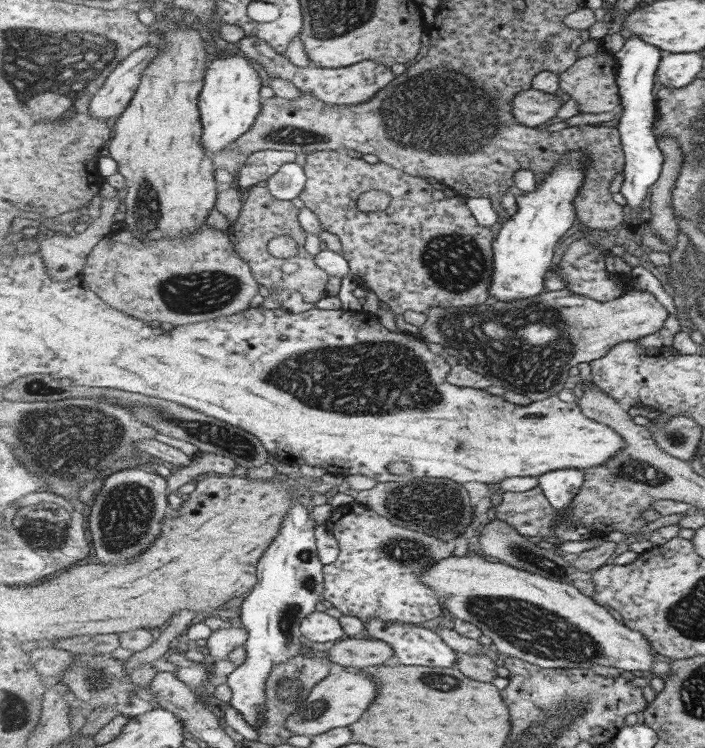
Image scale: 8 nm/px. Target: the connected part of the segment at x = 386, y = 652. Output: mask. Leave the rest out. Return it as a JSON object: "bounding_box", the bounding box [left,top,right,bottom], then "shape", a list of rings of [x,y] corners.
{"bounding_box":[325,637,396,670],"shape":[[[348,637],[337,641],[325,655],[335,664],[358,670],[383,664],[396,656],[393,648],[383,640]]]}

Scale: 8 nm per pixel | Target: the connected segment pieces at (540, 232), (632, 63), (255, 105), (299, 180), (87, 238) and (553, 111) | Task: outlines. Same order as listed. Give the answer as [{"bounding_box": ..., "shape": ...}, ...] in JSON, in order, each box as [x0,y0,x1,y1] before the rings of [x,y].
[{"bounding_box":[489,152,590,303],"shape":[[[573,152],[555,173],[545,176],[534,191],[516,196],[518,210],[503,224],[493,243],[495,272],[489,287],[491,297],[513,303],[541,296],[547,291],[545,276],[554,262],[555,246],[573,226],[575,218],[579,218],[575,199],[583,187],[583,181],[587,179],[588,164],[590,156],[587,157],[585,152]]]},{"bounding_box":[614,35,666,210],"shape":[[[637,35],[629,37],[623,48],[616,53],[620,66],[614,76],[621,98],[620,105],[623,106],[617,128],[621,133],[627,161],[619,192],[627,200],[626,207],[633,210],[643,210],[645,198],[649,196],[652,186],[661,178],[666,162],[664,151],[653,133],[657,122],[657,100],[653,98],[653,88],[655,88],[655,76],[658,76],[662,64],[663,51]]]},{"bounding_box":[200,53,266,152],"shape":[[[240,53],[215,59],[205,75],[204,90],[200,95],[201,120],[204,125],[203,148],[207,152],[221,152],[229,148],[253,128],[264,108],[261,88],[266,84],[262,71],[249,58]]]},{"bounding_box":[266,162,306,200],"shape":[[[293,162],[282,167],[280,172],[266,181],[266,184],[273,196],[279,200],[295,200],[303,192],[306,182],[304,168]]]},{"bounding_box":[39,193,123,281],"shape":[[[122,193],[111,198],[102,198],[101,215],[94,221],[90,221],[89,226],[79,234],[56,234],[53,237],[41,242],[39,250],[43,253],[47,273],[53,277],[53,280],[67,281],[67,279],[81,276],[87,264],[91,251],[103,240],[103,236],[111,230],[115,222],[113,214],[123,208]]]},{"bounding_box":[513,89,566,127],"shape":[[[530,89],[522,91],[513,100],[513,113],[519,123],[529,127],[539,126],[543,122],[549,122],[559,114],[563,108],[566,97],[555,96],[547,92]]]}]

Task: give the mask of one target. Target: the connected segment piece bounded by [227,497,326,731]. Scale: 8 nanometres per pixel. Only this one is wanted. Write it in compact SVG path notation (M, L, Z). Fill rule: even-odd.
M296 497L294 506L285 520L284 528L273 545L261 556L258 566L258 584L253 587L253 592L241 603L241 610L237 620L249 633L249 639L244 648L247 652L247 661L237 667L227 676L227 684L233 689L230 704L235 706L257 731L265 724L265 712L267 712L267 680L277 664L285 664L301 655L301 648L305 644L306 637L301 631L301 624L309 614L317 610L317 604L325 593L324 569L326 565L320 559L316 540L316 529L319 525L311 518L311 514L301 502L302 497Z

